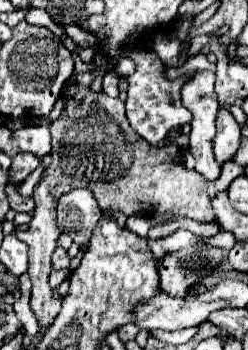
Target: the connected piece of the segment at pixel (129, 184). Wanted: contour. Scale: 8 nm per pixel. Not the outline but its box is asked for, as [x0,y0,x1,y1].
[17,85,216,329]

